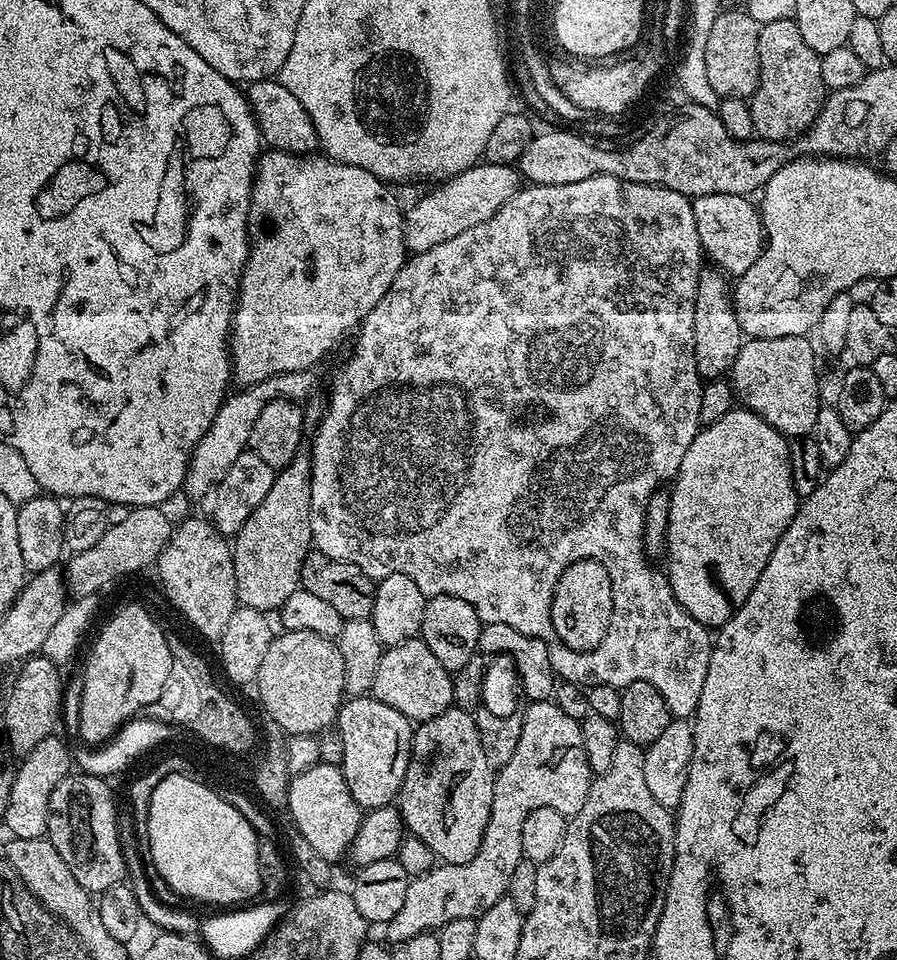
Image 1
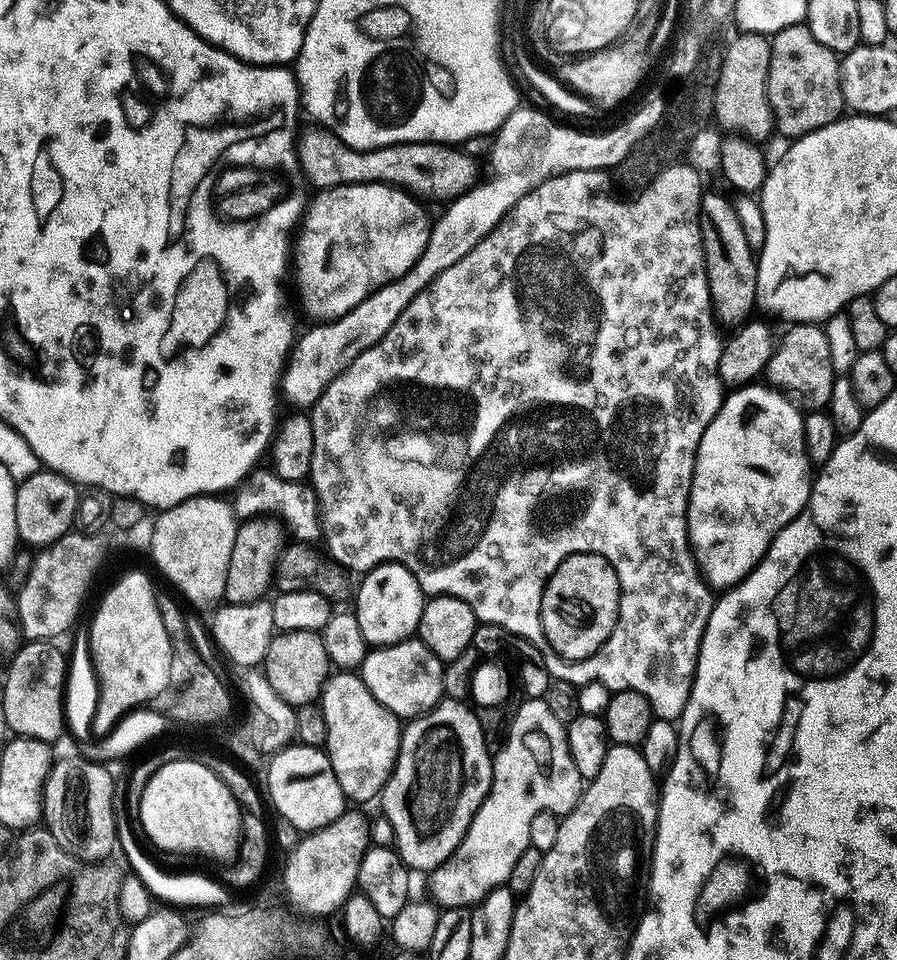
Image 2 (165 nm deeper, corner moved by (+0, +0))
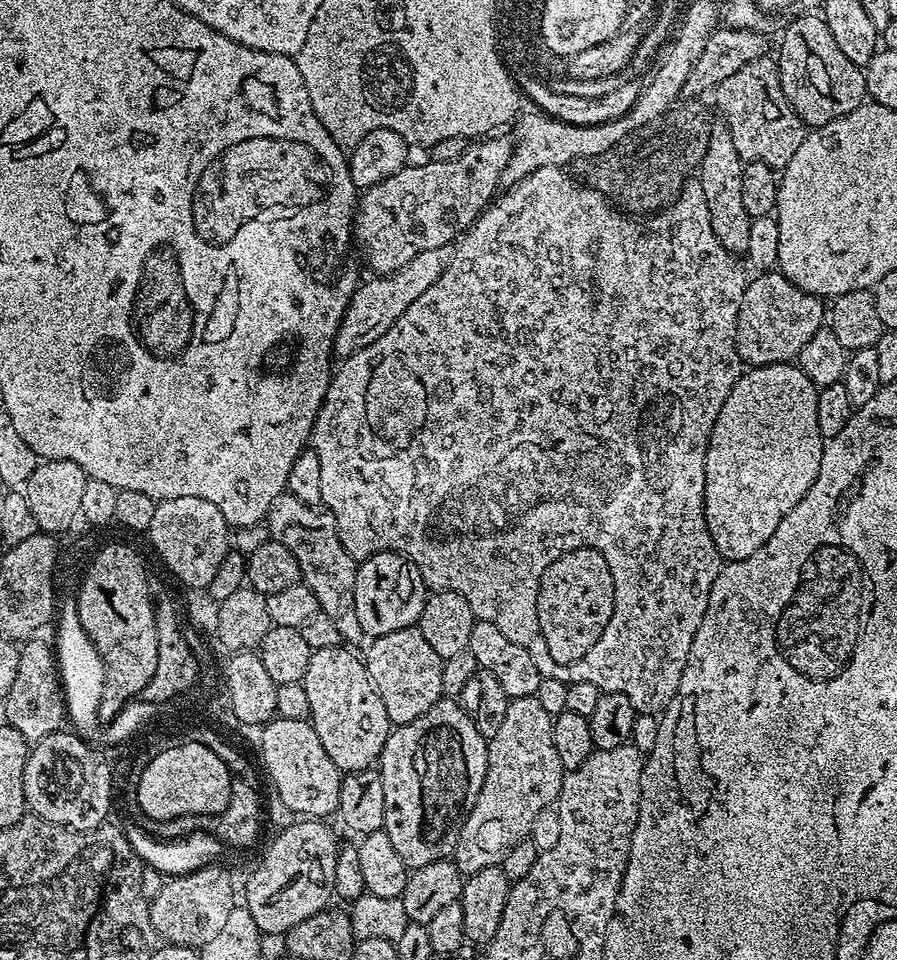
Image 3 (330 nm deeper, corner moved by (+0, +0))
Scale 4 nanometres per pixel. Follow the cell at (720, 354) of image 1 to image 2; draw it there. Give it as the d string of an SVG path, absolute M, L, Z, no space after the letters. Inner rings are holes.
M705 191L700 197L700 237L704 243L706 278L713 313L721 325L739 326L756 308L757 253L746 242L742 222L738 222L736 205L716 192Z

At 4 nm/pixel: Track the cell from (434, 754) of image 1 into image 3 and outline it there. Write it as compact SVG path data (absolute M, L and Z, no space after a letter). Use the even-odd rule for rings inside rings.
M442 698L426 714L414 722L393 727L378 761L382 782L382 798L386 798L383 832L394 842L394 850L402 854L409 869L421 868L435 860L451 857L456 851L458 834L464 820L475 806L486 778L488 741L478 734L476 723L467 711L459 708L452 698Z

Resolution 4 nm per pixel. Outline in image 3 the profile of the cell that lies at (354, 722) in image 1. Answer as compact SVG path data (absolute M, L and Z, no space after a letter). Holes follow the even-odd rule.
M344 646L317 648L302 683L310 697L311 726L318 734L318 742L322 742L322 750L330 754L330 762L344 774L373 767L386 746L390 721L368 673L367 663L347 652Z

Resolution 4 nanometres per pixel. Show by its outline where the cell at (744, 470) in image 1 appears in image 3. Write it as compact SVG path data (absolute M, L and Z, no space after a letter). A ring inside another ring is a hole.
M792 362L786 364L767 364L761 368L749 367L741 375L736 385L730 390L730 394L726 398L726 402L722 406L718 418L714 422L714 430L710 434L710 442L706 450L704 517L706 518L706 526L710 530L710 538L714 538L714 546L719 550L721 557L725 561L745 560L746 558L750 558L750 554L754 554L754 550L762 550L762 546L766 546L770 534L774 534L774 530L778 530L778 522L782 522L782 518L786 518L786 514L790 514L790 510L794 510L794 506L798 506L798 502L802 502L802 498L810 490L814 478L818 478L818 470L822 462L825 443L824 437L820 435L820 431L818 430L817 386L814 382L810 382L810 378L806 378L806 374L799 366Z

